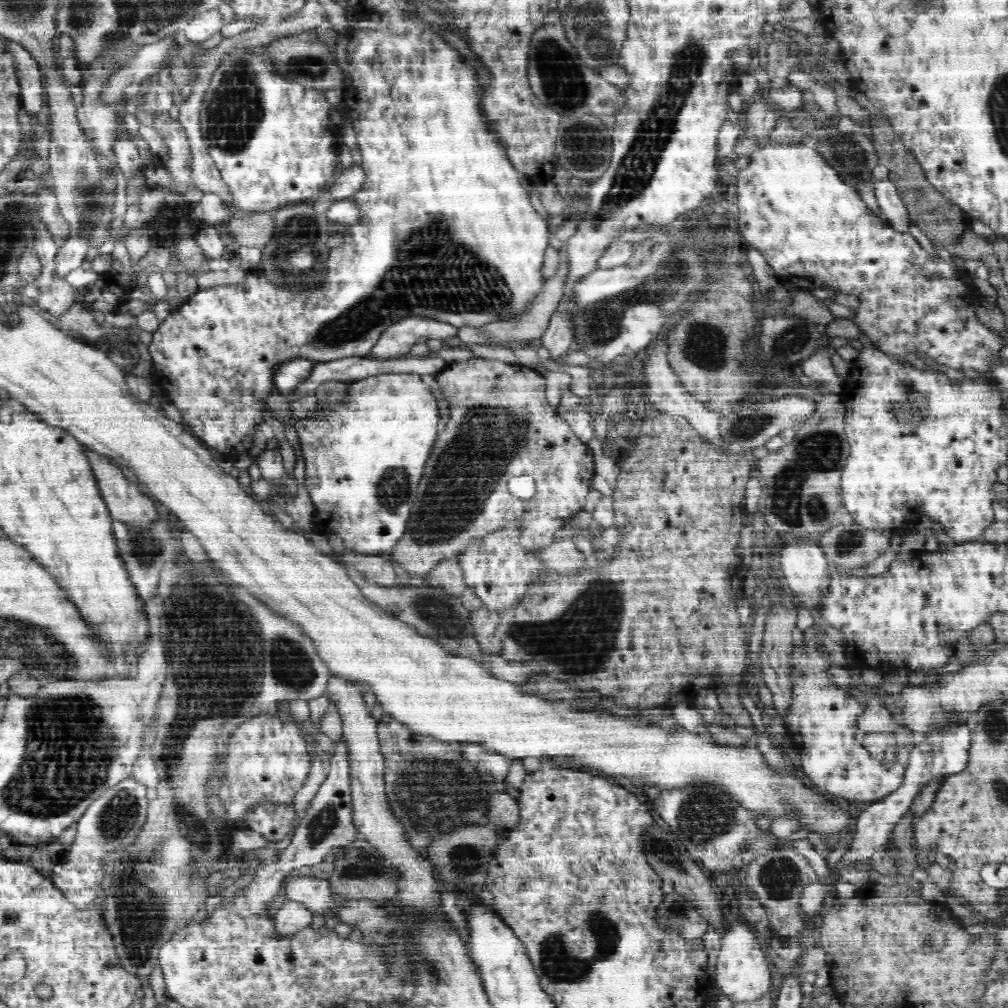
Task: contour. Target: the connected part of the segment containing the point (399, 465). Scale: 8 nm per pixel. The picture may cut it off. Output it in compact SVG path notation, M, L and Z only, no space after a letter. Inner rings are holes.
M396 372L390 374L379 374L378 376L370 376L368 378L353 381L348 388L349 398L346 399L340 406L334 408L330 413L320 416L315 412L309 413L307 418L299 419L293 426L299 446L305 460L305 480L304 486L312 498L314 508L313 512L313 530L318 534L325 533L326 535L338 534L344 541L346 550L358 554L385 555L390 557L390 550L399 542L399 537L406 532L407 521L410 520L410 514L413 509L413 504L416 502L418 482L422 478L424 472L424 464L428 460L428 454L432 450L432 444L436 440L438 432L438 404L436 398L432 396L430 388L420 380L418 373Z

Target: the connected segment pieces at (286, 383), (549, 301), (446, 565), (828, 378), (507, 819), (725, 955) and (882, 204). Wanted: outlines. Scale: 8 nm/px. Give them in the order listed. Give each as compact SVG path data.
M294 358L288 362L282 362L273 370L273 383L280 394L287 396L294 395L296 388L309 378L313 371L312 360Z
M564 248L558 250L561 258L561 265L558 268L557 276L544 283L542 291L533 299L531 306L526 308L524 312L520 312L516 318L509 320L498 320L486 325L483 325L480 330L482 334L492 340L492 342L502 341L540 341L543 334L548 328L553 313L558 308L565 296L564 286L566 286L566 276L568 276L568 261L566 261L566 253Z
M451 558L438 563L436 568L430 570L426 576L420 576L420 579L429 580L432 587L440 587L446 594L461 595L467 587L463 582L462 567L458 564L458 558Z
M825 342L807 359L802 361L801 373L809 376L812 380L820 382L822 388L827 388L830 393L840 394L842 390L843 379L836 375L834 367L830 362L830 356L825 353L828 346Z
M490 792L488 819L495 829L512 830L520 823L517 799L508 793Z
M726 907L726 918L729 921L728 928L722 937L721 949L715 964L714 982L722 991L722 994L730 998L734 1003L749 1003L758 1000L770 990L770 970L767 953L764 949L763 940L756 931L750 931L745 922L736 919L736 915Z
M879 180L874 183L874 190L879 208L885 214L884 220L898 232L906 232L910 226L908 210L900 196L896 186L891 180Z

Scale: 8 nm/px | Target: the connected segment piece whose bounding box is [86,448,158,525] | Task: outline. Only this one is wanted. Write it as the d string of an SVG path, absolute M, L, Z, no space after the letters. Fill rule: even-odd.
M86 448L86 454L92 467L100 494L108 507L109 515L120 521L128 521L132 525L146 525L148 521L154 520L158 516L158 509L154 499L149 496L140 484L129 482L120 467L112 461L108 461L109 457L98 453L94 450Z

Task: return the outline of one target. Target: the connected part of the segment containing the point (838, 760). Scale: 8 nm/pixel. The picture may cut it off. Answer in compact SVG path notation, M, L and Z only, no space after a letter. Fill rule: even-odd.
M808 644L808 656L802 652L794 652L796 666L790 670L790 679L792 679L792 706L788 712L787 734L792 741L792 746L801 757L801 768L805 773L806 781L811 786L817 786L818 790L826 791L832 796L844 796L848 800L860 802L860 806L876 803L885 796L898 790L903 784L906 768L909 766L910 752L919 741L918 734L912 732L908 725L904 725L896 712L888 711L880 703L872 705L868 701L860 703L856 698L844 689L834 685L826 670L830 662L822 652L814 648L816 644ZM870 733L893 734L896 741L894 759L891 762L880 762L872 756L865 748L865 736Z

